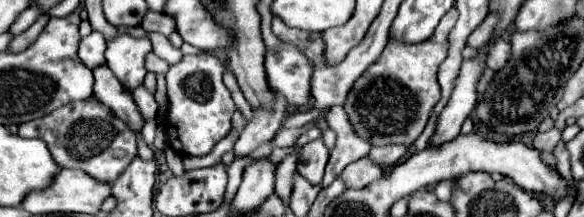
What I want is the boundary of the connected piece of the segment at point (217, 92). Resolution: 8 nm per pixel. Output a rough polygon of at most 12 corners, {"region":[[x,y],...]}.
{"region":[[183,56],[167,72],[167,142],[205,156],[237,110],[225,64]]}

